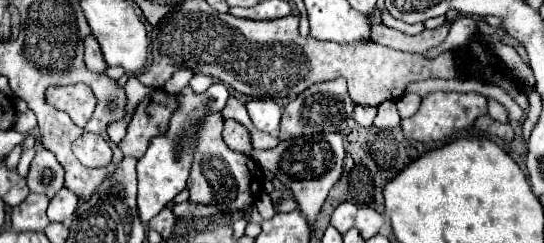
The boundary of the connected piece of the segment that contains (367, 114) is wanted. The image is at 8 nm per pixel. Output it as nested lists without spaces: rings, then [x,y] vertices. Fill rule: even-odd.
[[[357,105],[353,111],[353,119],[361,125],[361,127],[369,127],[375,119],[377,107],[365,107],[365,105]]]

